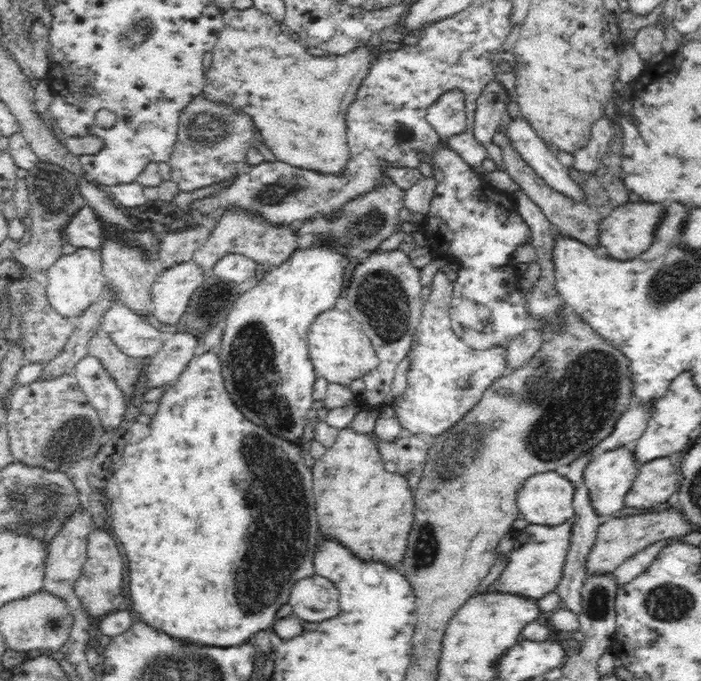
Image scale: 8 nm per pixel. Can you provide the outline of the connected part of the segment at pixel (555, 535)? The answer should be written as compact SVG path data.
M572 520L549 528L540 524L527 525L520 531L524 536L521 544L508 553L508 565L485 592L507 592L536 600L552 593L563 575L566 555L571 543L571 524Z

